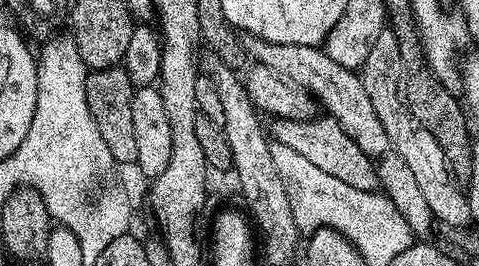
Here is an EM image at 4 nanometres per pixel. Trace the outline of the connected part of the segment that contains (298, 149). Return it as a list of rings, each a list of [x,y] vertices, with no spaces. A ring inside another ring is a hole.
[[[318,116],[311,120],[285,120],[283,118],[272,119],[271,138],[278,147],[286,146],[300,161],[315,164],[315,168],[323,168],[327,176],[335,176],[335,180],[343,180],[343,184],[351,184],[351,188],[376,191],[377,170],[373,162],[359,148],[359,144],[339,128],[334,118]]]

